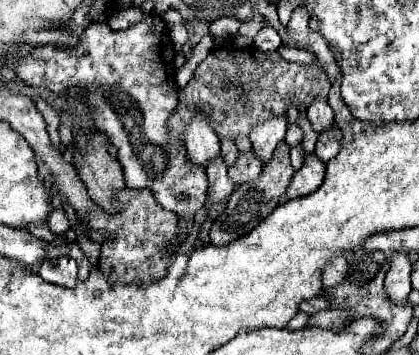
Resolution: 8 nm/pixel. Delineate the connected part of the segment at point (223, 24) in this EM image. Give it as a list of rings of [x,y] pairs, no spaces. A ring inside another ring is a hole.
[[[221,16],[221,18],[217,18],[217,20],[211,22],[209,32],[215,38],[231,38],[231,36],[237,34],[237,30],[239,30],[241,24],[243,22],[239,18],[235,18],[235,16]]]

